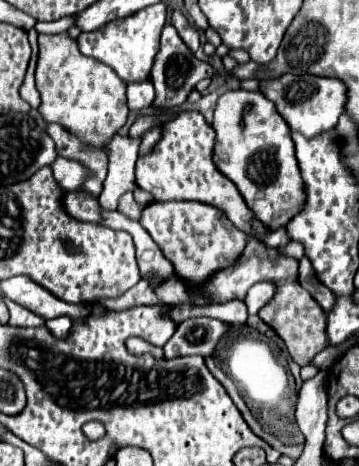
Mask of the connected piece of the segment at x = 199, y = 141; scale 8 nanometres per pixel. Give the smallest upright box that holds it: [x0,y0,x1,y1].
[135,112,269,234]

